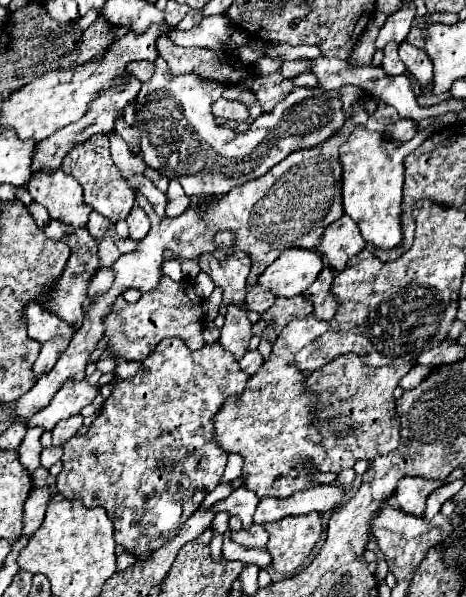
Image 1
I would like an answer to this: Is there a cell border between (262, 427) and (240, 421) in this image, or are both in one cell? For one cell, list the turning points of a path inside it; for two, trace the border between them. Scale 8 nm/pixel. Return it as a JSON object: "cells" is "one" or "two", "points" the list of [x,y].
{"cells":"one","points":[[236,429]]}

